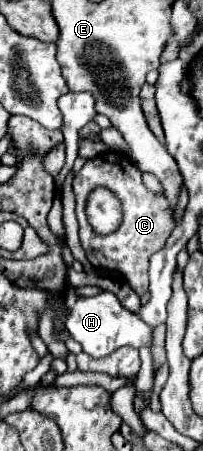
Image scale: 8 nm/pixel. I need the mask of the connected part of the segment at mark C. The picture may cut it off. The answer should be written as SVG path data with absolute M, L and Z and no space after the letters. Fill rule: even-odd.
M106 152L102 156L96 156L84 164L84 168L74 174L74 196L76 196L76 216L80 222L80 242L86 252L88 262L96 270L116 272L120 274L130 288L142 296L148 292L148 260L154 252L158 252L168 236L174 230L174 216L170 214L170 204L164 196L158 196L142 184L142 172L130 164L130 158L122 152ZM94 188L108 188L114 196L122 202L122 224L112 234L100 236L90 234L90 222L86 218L86 200L90 196L90 190Z

